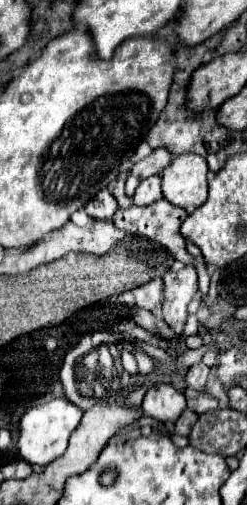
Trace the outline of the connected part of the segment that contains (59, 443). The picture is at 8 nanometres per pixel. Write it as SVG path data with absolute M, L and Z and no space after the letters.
M53 399L43 405L31 407L19 423L19 453L31 465L47 465L57 459L65 449L71 433L77 429L83 411L73 405L69 399Z

